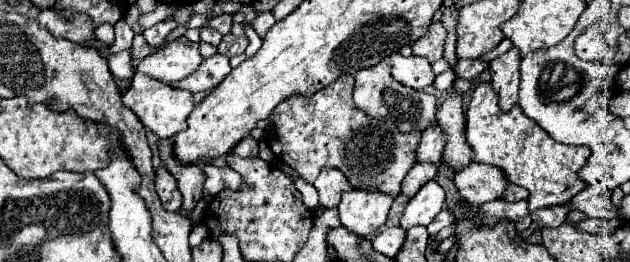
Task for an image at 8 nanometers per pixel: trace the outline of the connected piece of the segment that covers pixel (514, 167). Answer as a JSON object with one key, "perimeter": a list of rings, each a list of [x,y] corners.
{"perimeter":[[[479,83],[473,89],[465,125],[465,137],[469,141],[469,147],[473,149],[473,161],[499,167],[509,183],[527,189],[529,211],[569,203],[585,187],[579,177],[579,169],[587,163],[591,155],[589,147],[561,145],[553,141],[549,133],[545,133],[535,121],[525,117],[519,107],[513,107],[505,113],[499,109],[497,101],[499,99],[497,93],[491,89],[491,83]]]}

